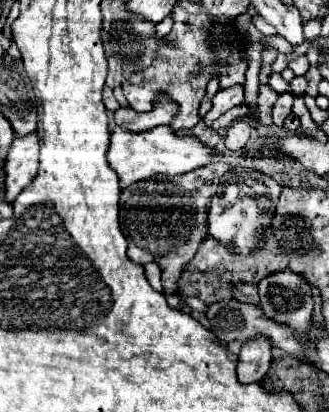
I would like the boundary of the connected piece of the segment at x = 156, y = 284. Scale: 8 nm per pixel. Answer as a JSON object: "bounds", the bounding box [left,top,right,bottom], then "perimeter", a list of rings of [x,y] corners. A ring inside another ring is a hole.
{"bounds":[144,263,162,291],"perimeter":[[[148,263],[148,265],[144,265],[144,269],[146,269],[146,279],[148,279],[148,283],[150,283],[156,291],[162,291],[162,281],[160,281],[162,271],[160,271],[160,267],[156,267],[154,263]]]}

